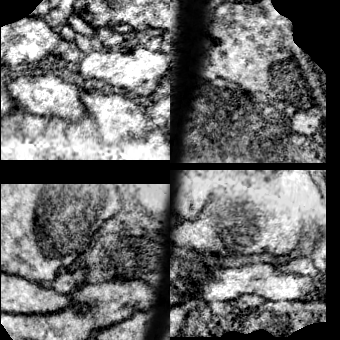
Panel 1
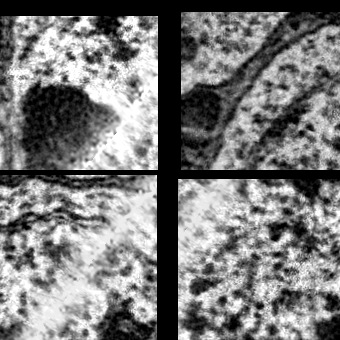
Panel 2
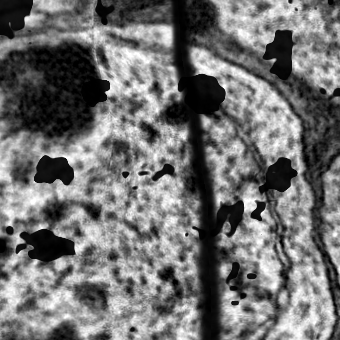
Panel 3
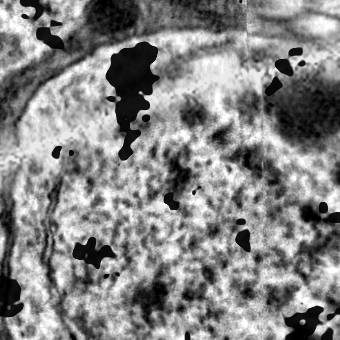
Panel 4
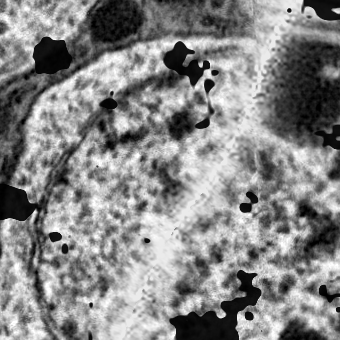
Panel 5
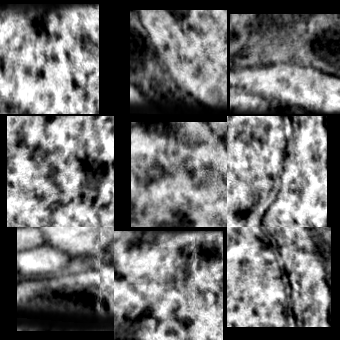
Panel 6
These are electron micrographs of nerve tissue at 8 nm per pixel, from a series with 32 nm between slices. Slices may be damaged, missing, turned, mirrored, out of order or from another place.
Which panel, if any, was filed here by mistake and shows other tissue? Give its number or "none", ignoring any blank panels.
1

